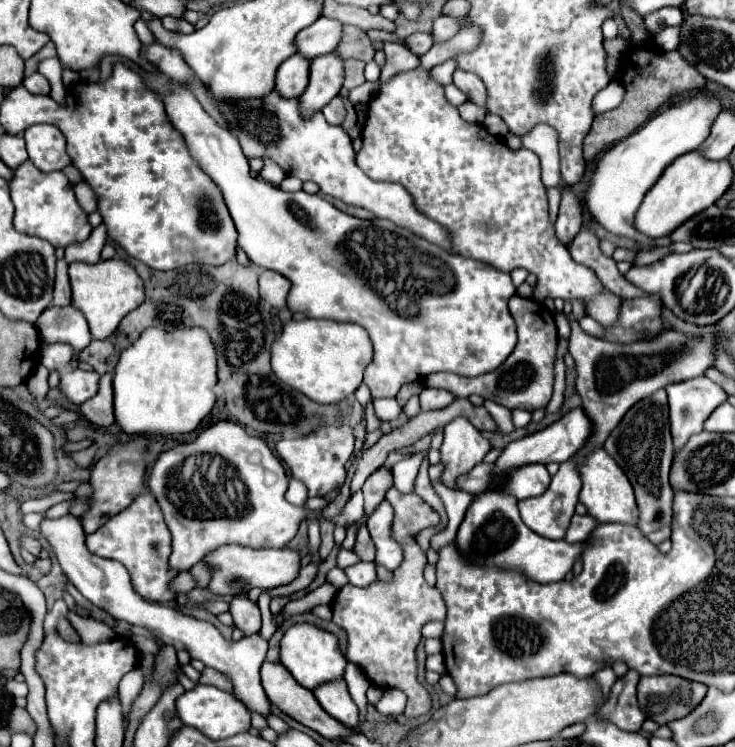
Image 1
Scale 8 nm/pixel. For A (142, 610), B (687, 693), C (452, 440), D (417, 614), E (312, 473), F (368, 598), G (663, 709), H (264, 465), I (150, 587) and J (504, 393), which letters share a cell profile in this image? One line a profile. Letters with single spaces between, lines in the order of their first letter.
A
B G
C
D F
E
H
I
J

